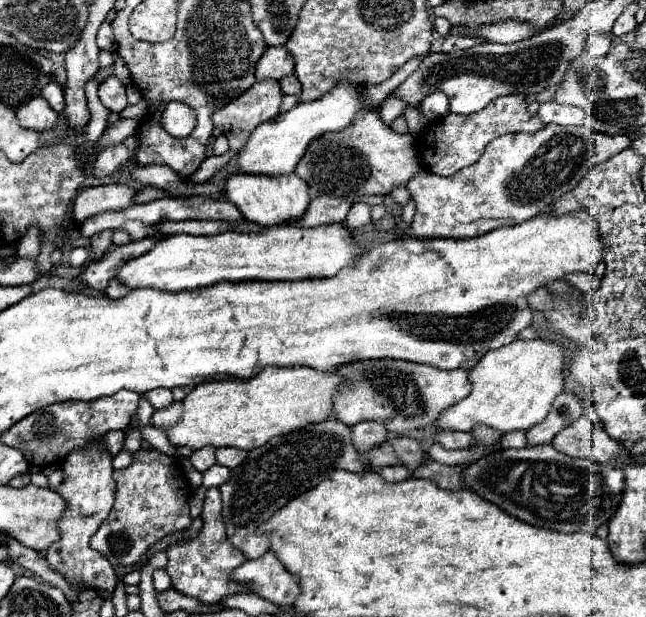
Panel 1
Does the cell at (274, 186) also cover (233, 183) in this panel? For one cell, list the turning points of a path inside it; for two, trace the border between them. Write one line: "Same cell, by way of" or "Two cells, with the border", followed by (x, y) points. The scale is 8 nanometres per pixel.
Same cell, by way of (258, 193), (237, 180)

